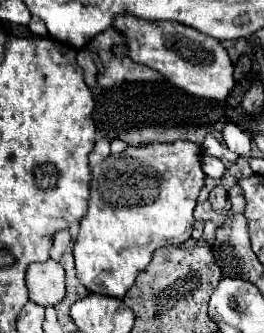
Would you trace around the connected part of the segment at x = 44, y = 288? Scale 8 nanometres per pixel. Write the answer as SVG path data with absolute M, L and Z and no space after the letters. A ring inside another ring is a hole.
M56 261L34 263L26 269L26 287L30 301L48 307L58 305L64 299L64 269Z

